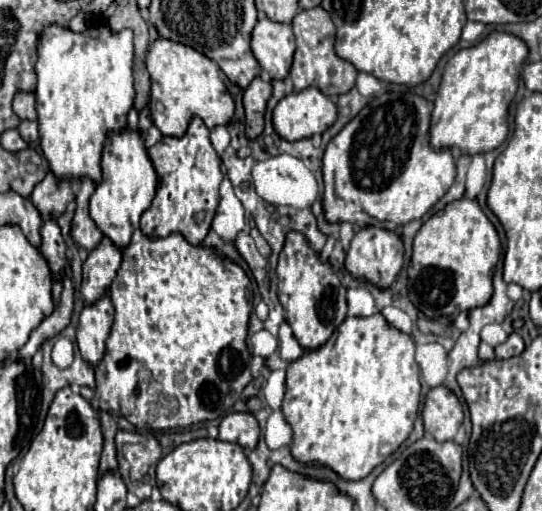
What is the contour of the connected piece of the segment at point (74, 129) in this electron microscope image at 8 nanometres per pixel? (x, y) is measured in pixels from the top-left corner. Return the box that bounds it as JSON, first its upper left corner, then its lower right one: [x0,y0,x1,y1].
[37,23,133,181]

